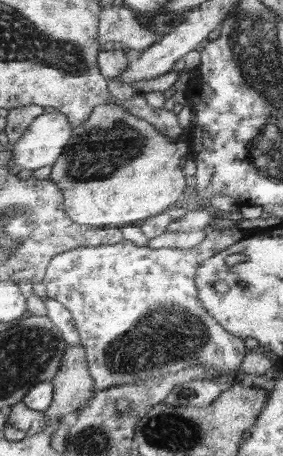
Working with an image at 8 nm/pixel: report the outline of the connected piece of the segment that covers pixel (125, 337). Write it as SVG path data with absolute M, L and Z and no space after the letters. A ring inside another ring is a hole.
M225 228L220 230L211 230L207 232L205 240L198 246L192 249L178 248L162 248L154 249L148 245L139 247L132 241L123 239L120 243L114 245L101 246L82 246L78 249L59 253L50 262L48 272L46 274L44 285L47 288L47 296L61 301L72 313L77 323L78 331L81 335L81 344L85 347L86 357L88 357L88 365L90 375L94 379L94 393L98 391L106 391L119 387L120 385L129 385L140 382L141 380L150 380L164 374L179 373L189 368L204 368L204 370L212 370L216 374L223 374L223 377L228 377L230 373L235 373L241 370L242 363L245 361L247 351L244 345L244 339L236 337L233 333L225 328L202 303L197 286L197 269L205 263L206 260L214 257L218 252L228 249L231 245L238 243L241 239L247 236L245 232L238 228Z

